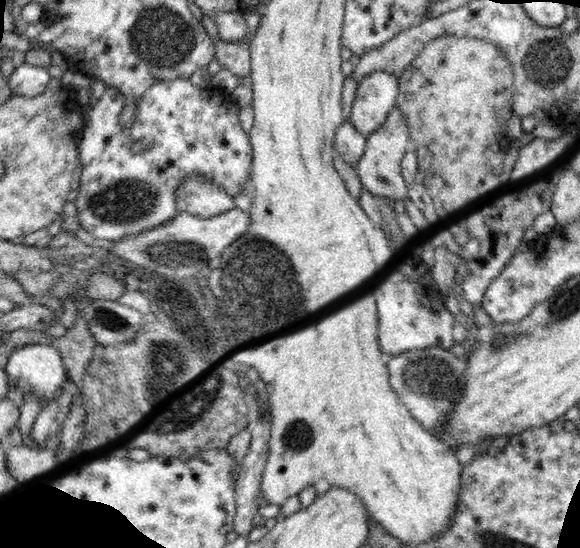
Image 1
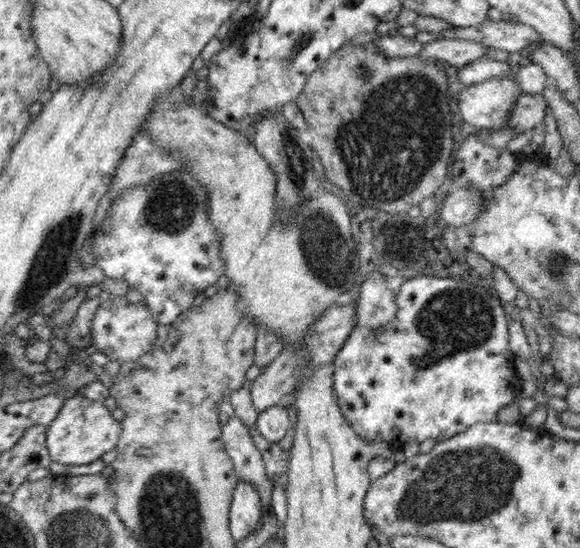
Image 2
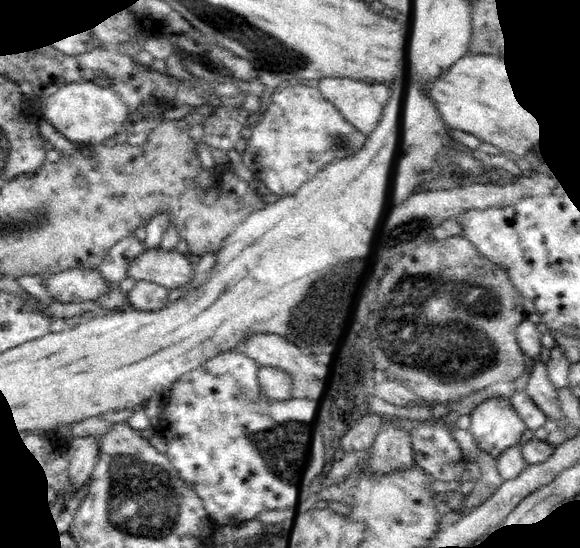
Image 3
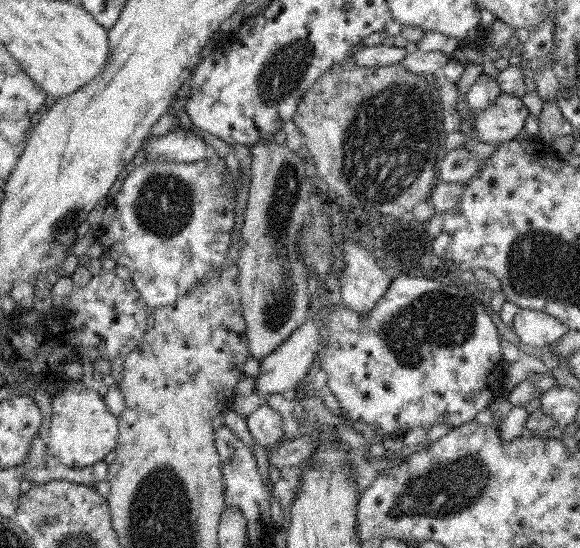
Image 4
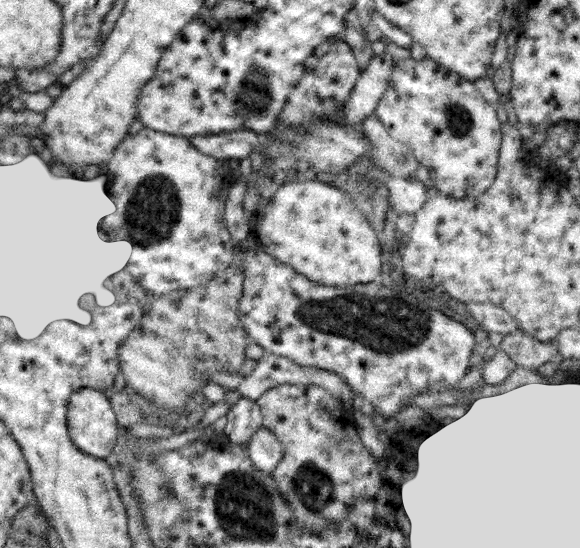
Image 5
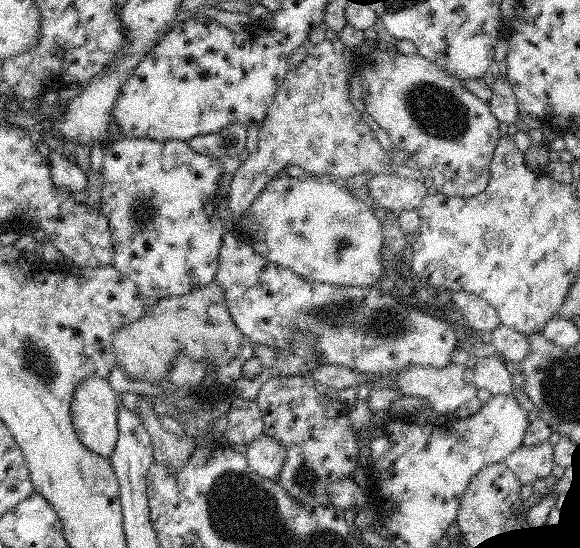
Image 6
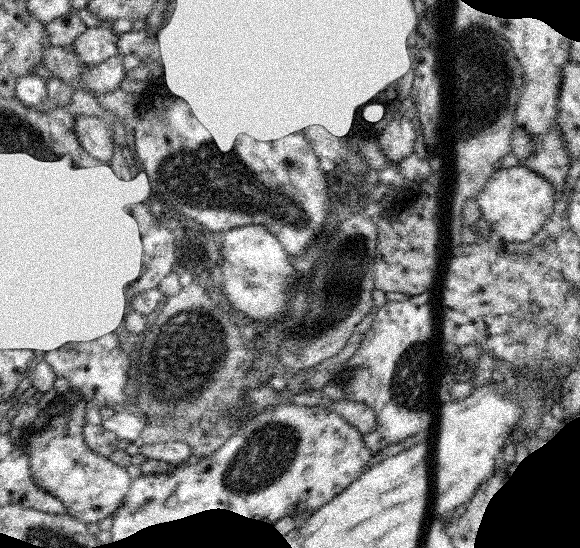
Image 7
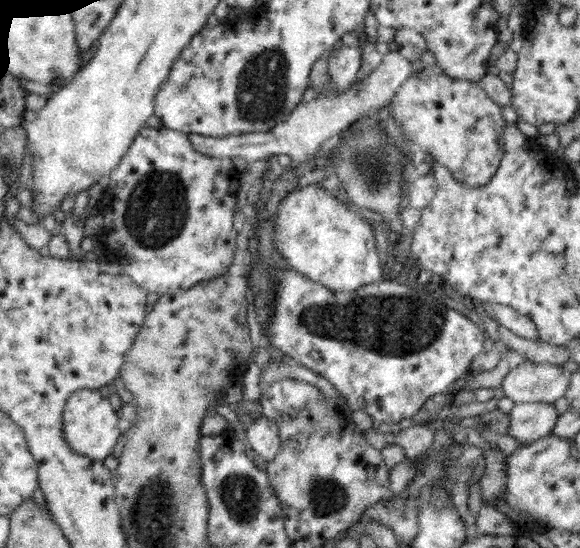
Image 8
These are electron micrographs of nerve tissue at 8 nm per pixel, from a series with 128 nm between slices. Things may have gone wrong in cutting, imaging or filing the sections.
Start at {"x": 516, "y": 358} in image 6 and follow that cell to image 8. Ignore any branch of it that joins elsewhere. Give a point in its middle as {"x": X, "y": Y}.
{"x": 537, "y": 351}

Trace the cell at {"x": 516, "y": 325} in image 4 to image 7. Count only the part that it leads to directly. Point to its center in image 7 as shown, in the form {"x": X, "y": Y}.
{"x": 94, "y": 134}

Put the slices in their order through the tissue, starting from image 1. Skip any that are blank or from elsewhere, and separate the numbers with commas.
1, 3, 2, 4, 7, 8, 5, 6

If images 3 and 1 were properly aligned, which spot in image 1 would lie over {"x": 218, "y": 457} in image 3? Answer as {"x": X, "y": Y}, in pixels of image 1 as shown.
{"x": 166, "y": 131}

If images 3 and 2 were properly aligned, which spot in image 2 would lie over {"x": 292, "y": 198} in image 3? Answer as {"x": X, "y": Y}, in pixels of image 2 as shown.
{"x": 224, "y": 269}

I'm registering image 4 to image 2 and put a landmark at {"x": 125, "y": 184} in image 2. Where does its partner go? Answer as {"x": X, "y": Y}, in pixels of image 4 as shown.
{"x": 129, "y": 181}

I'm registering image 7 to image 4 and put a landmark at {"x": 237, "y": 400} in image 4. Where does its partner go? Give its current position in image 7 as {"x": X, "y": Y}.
{"x": 410, "y": 179}

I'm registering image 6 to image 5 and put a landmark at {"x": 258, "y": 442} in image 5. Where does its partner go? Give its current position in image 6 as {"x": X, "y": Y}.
{"x": 257, "y": 440}

